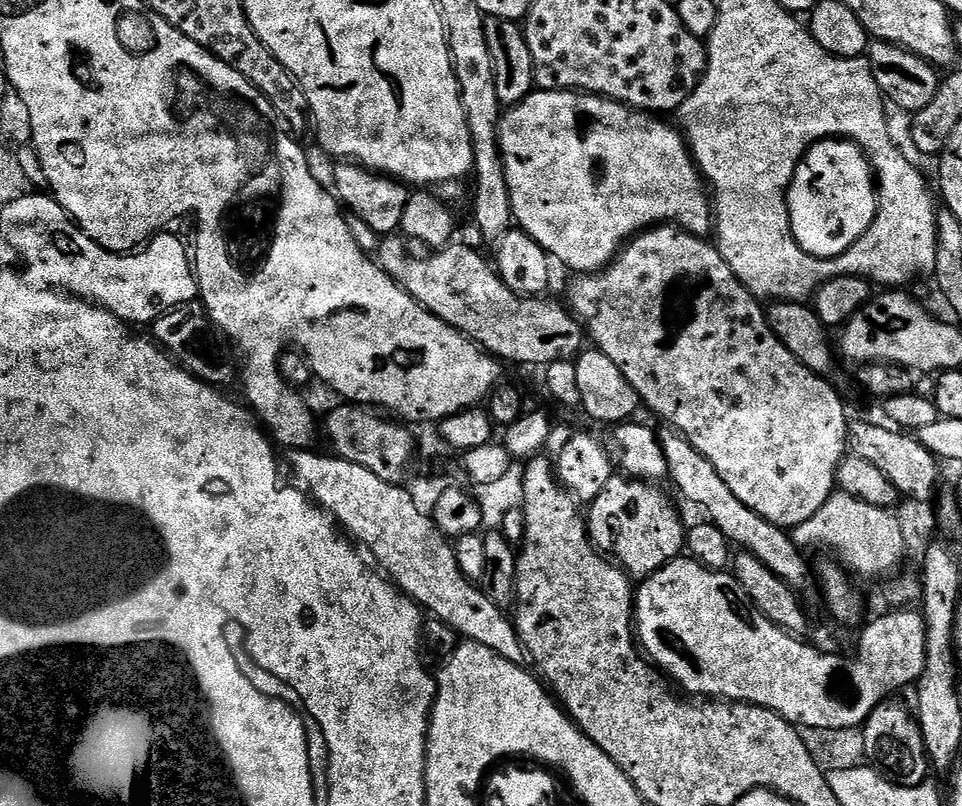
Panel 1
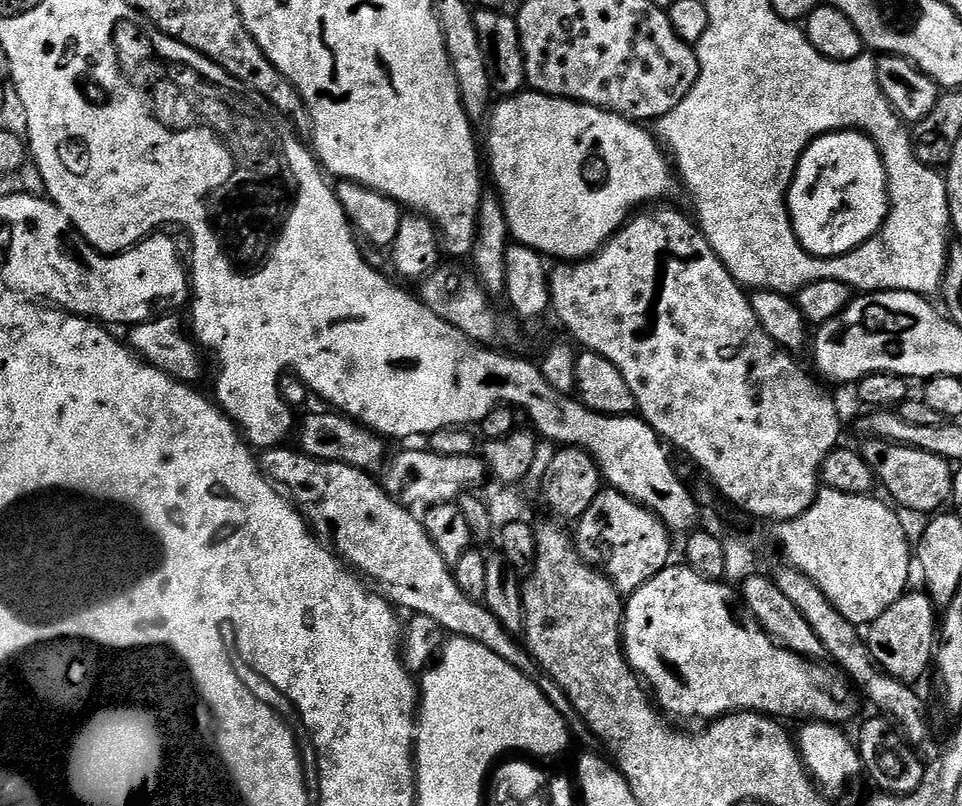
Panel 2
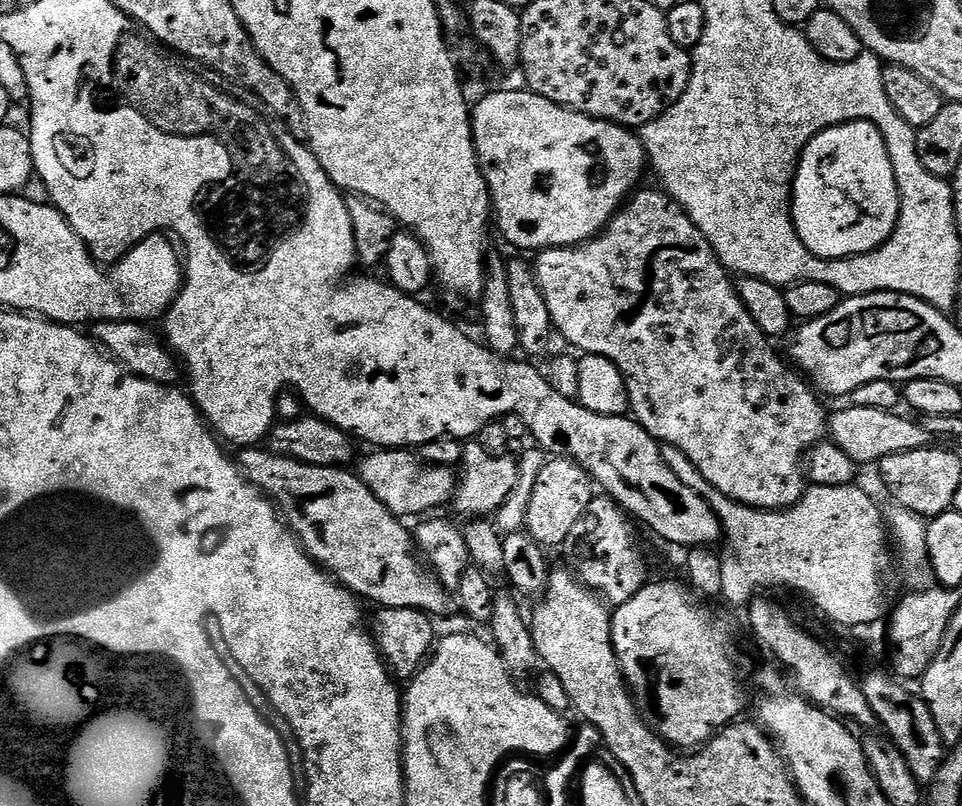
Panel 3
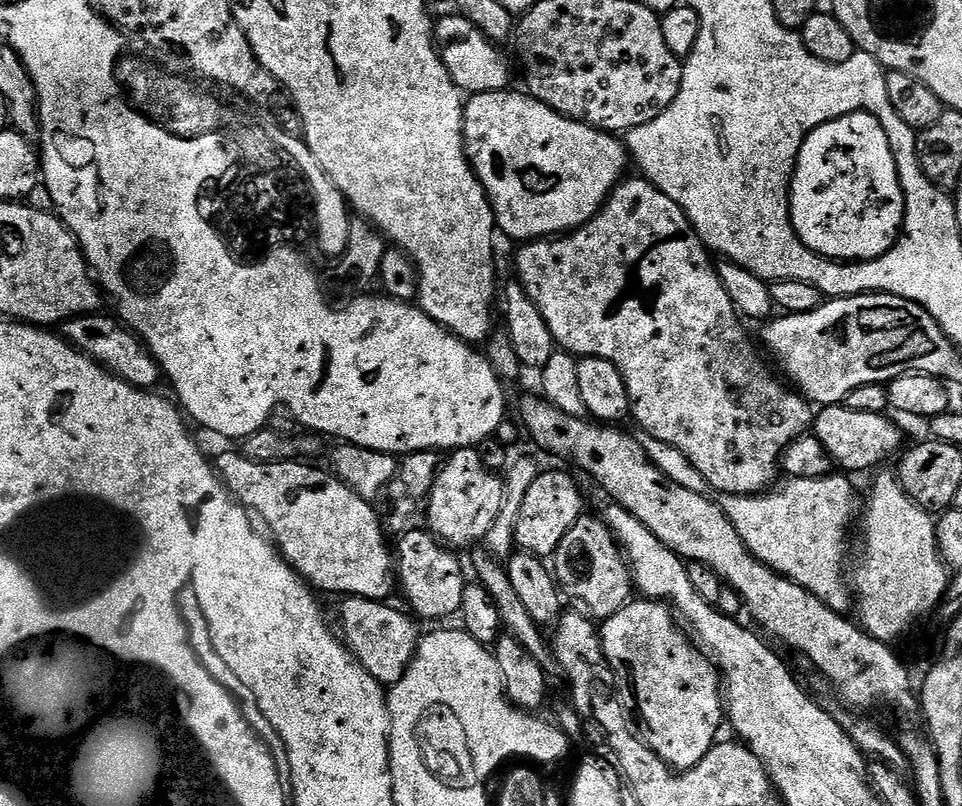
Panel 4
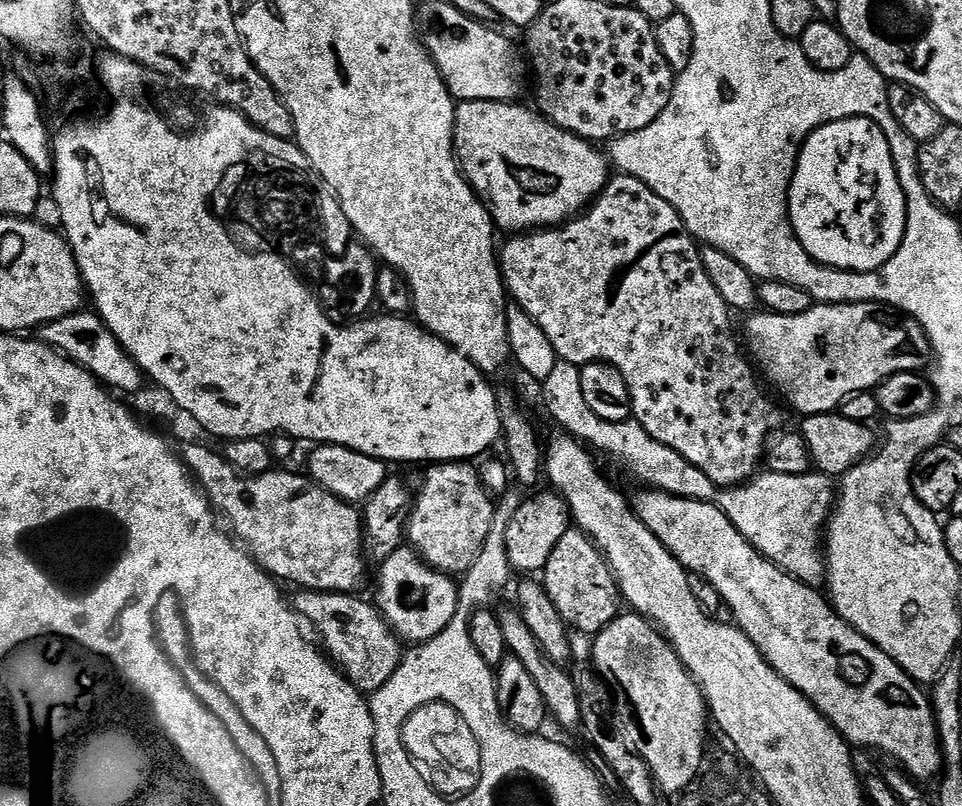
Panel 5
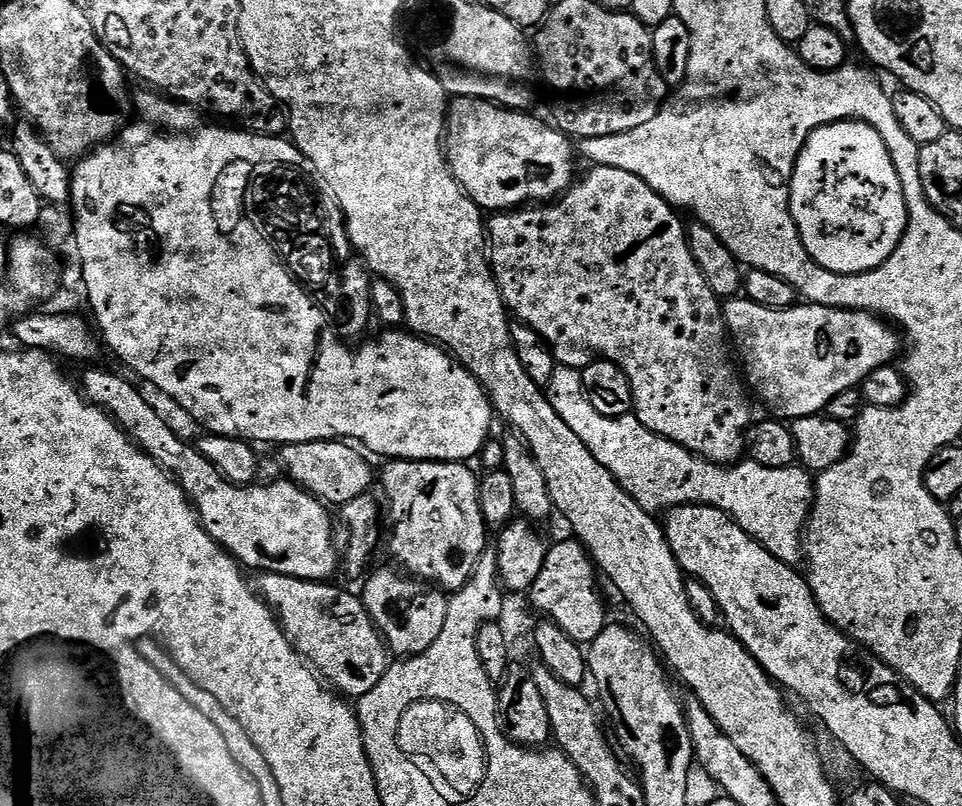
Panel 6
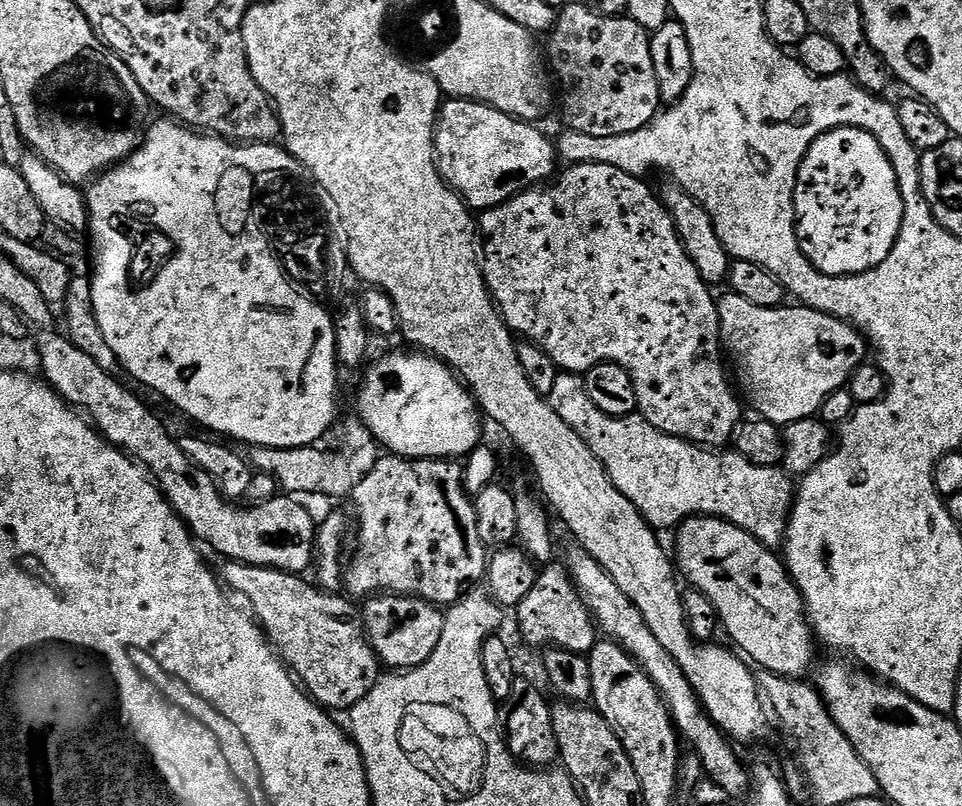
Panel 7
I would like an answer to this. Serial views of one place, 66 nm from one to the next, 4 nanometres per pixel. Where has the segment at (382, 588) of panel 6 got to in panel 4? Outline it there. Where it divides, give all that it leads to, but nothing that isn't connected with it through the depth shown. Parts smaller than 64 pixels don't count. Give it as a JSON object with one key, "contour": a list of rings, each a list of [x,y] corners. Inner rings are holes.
{"contour":[[[421,528],[413,532],[405,531],[400,545],[395,545],[394,564],[398,569],[398,588],[404,591],[408,599],[407,607],[421,621],[444,620],[447,616],[456,616],[463,606],[463,590],[466,585],[464,568],[456,557],[459,555],[451,547],[441,543],[431,531]]]}

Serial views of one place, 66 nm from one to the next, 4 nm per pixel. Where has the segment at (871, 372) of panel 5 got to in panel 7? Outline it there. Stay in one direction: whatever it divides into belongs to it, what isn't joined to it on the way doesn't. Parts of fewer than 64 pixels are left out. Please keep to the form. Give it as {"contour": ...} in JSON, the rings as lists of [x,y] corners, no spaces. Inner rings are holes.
{"contour":[[[727,294],[728,296],[720,296],[718,300],[718,307],[720,309],[720,339],[722,341],[723,347],[726,349],[727,355],[730,357],[730,364],[732,367],[732,364],[734,367],[736,367],[736,380],[735,383],[739,385],[741,384],[742,387],[744,387],[743,395],[746,397],[748,395],[748,400],[750,403],[753,404],[754,407],[756,407],[755,415],[757,417],[763,418],[768,420],[770,423],[777,425],[777,426],[783,426],[785,424],[789,424],[790,422],[798,422],[802,418],[806,418],[807,416],[815,417],[817,413],[819,413],[820,407],[822,406],[822,402],[826,402],[826,398],[830,398],[830,394],[834,394],[834,390],[838,390],[839,388],[845,387],[851,381],[852,376],[855,374],[856,369],[860,367],[861,364],[865,363],[866,357],[864,356],[867,354],[869,355],[870,348],[869,345],[866,343],[865,337],[861,335],[857,329],[853,328],[851,324],[847,324],[844,320],[839,320],[838,318],[834,318],[830,314],[826,314],[825,312],[819,312],[818,310],[814,310],[813,308],[806,308],[803,306],[795,306],[796,308],[788,308],[789,306],[781,306],[778,308],[763,308],[762,306],[754,306],[754,302],[746,302],[746,298],[742,298],[741,296],[737,296],[735,294]]]}

